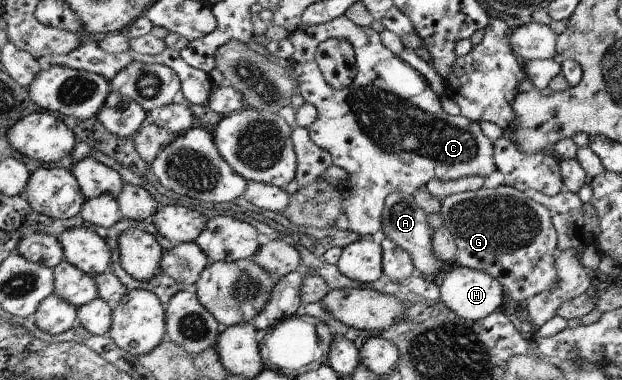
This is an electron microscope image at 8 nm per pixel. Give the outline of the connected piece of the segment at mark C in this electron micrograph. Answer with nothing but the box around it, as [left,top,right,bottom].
[289,16,496,236]

